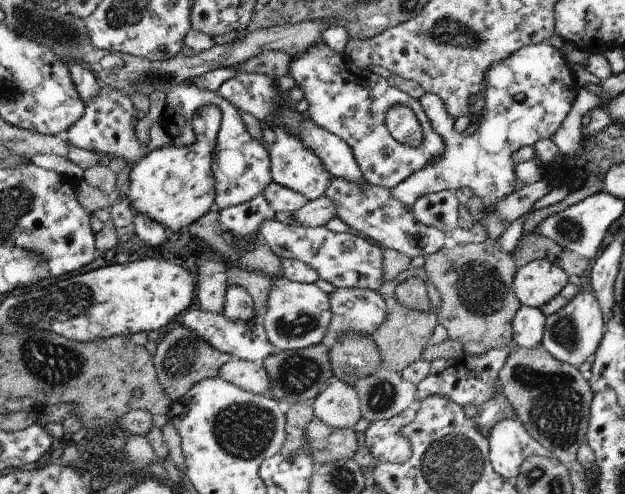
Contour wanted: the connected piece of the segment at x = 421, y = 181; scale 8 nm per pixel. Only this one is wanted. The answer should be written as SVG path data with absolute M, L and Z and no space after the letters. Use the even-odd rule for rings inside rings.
M545 41L523 46L501 62L493 63L485 77L483 94L486 99L484 117L465 134L456 131L456 117L448 113L438 95L426 92L420 97L423 112L431 119L435 132L447 139L447 147L428 166L401 181L397 189L391 189L391 193L397 201L412 206L424 195L443 190L455 192L469 187L473 196L480 197L486 206L480 220L487 227L487 244L498 247L498 237L507 225L494 214L494 205L497 200L521 187L514 174L517 163L512 155L525 145L533 147L539 139L553 138L553 133L559 129L575 101L577 83L565 58Z

